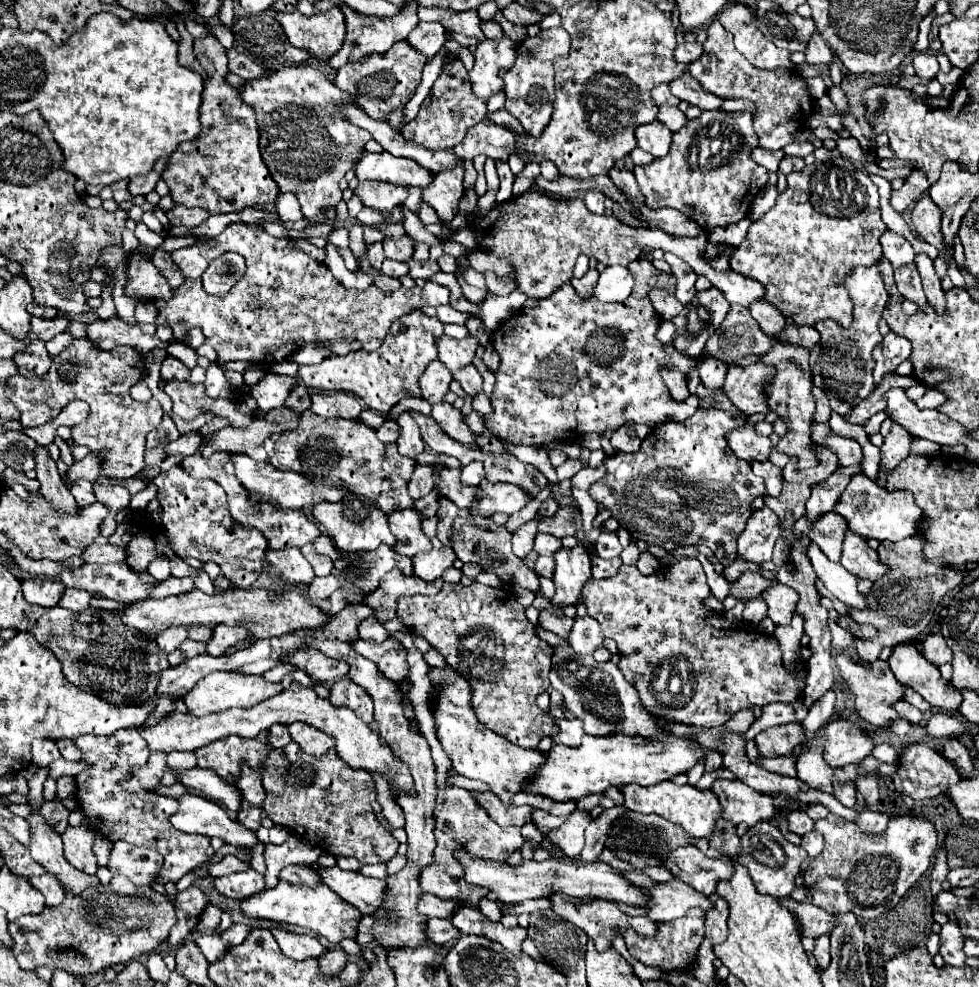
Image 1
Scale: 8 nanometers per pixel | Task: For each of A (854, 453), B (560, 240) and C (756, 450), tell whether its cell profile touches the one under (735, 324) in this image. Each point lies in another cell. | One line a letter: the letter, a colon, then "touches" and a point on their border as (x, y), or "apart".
A: apart
B: touches (740, 305)
C: apart

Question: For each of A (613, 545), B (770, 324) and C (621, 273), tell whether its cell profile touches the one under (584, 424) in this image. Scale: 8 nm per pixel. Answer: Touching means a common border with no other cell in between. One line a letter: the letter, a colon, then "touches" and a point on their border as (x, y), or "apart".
A: apart
B: apart
C: touches (626, 298)

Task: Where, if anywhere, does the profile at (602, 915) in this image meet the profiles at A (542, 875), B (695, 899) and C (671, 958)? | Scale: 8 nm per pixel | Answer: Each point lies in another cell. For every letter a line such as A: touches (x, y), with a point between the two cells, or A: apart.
A: touches (582, 898)
B: touches (640, 916)
C: touches (642, 936)

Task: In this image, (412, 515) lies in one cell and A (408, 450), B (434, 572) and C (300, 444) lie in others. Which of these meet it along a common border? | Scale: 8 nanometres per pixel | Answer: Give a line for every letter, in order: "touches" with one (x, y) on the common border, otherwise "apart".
A: apart
B: touches (424, 551)
C: touches (401, 509)

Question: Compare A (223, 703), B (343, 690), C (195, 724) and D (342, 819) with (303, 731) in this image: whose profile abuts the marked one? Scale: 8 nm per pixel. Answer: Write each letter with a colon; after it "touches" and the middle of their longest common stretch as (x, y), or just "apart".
A: apart
B: apart
C: touches (317, 728)
D: touches (299, 746)

